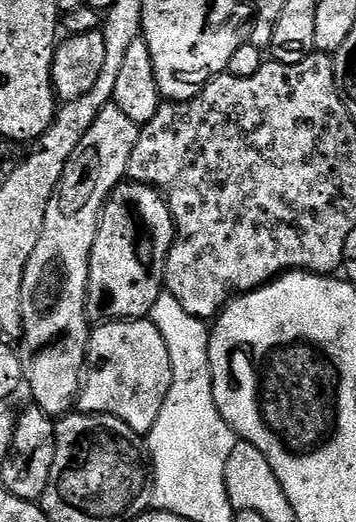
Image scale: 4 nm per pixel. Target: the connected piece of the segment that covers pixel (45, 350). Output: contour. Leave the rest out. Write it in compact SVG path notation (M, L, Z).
M112 105L101 110L99 117L91 121L91 129L83 133L83 141L79 141L75 153L71 153L71 161L67 161L63 169L57 191L47 205L47 217L43 217L43 231L39 233L39 241L35 241L35 253L31 253L27 269L23 273L23 325L19 340L21 374L24 386L27 391L29 387L33 394L32 402L50 417L70 414L81 393L85 354L89 351L91 334L91 320L85 312L85 302L97 221L101 218L101 210L105 208L105 202L109 200L113 190L128 176L131 153L135 153L135 141L139 141L140 132L138 123L131 121L131 117L127 117L121 109Z

